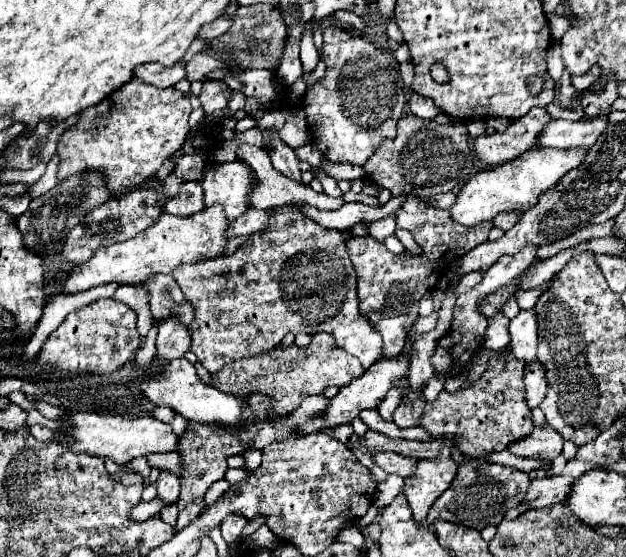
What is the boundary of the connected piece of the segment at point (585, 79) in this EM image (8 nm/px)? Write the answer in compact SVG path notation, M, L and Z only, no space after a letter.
M594 65L590 71L585 72L585 74L581 74L581 76L571 76L571 82L573 82L573 86L575 86L575 88L585 90L585 88L589 88L589 86L596 81L600 72L601 69L597 65Z

